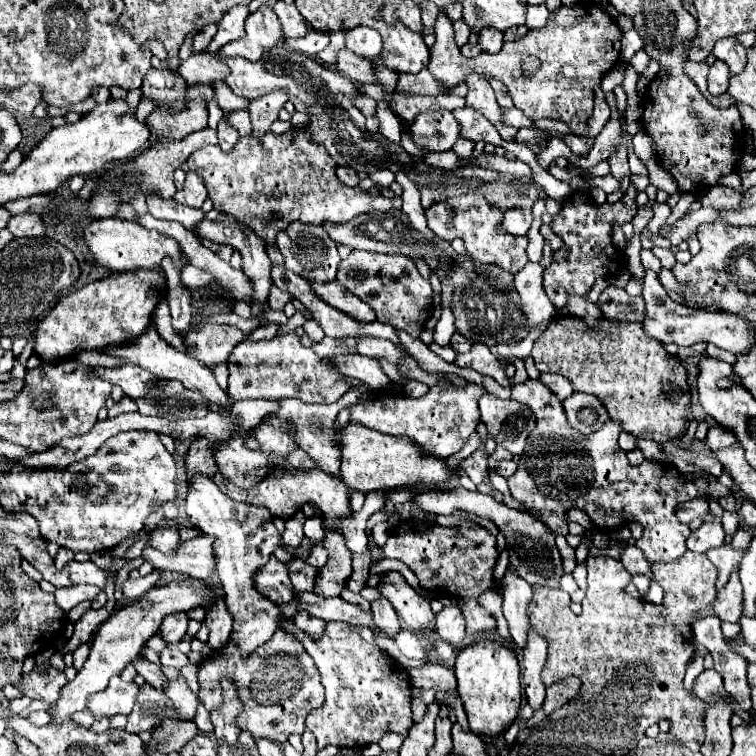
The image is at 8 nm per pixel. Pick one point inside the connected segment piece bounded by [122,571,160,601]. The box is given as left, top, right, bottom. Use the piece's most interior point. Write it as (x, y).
(132, 590)

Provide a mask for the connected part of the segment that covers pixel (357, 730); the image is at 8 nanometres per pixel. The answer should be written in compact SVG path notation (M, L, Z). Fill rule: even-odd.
M356 635L356 641L342 641L342 643L308 643L302 641L304 649L308 655L314 659L320 675L322 675L322 685L326 687L326 701L320 709L312 711L306 717L306 729L310 729L316 735L318 749L324 749L328 745L336 747L352 747L352 749L362 749L370 743L378 743L384 733L394 731L406 735L410 725L412 725L412 709L410 709L410 681L404 675L404 669L378 645L366 643L360 635Z

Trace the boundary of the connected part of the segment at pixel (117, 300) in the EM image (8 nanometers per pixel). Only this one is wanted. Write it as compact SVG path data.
M138 269L138 273L112 273L100 281L62 297L50 315L36 331L36 353L46 363L56 363L82 349L98 351L112 343L138 337L148 327L156 305L166 289L166 275L162 269Z

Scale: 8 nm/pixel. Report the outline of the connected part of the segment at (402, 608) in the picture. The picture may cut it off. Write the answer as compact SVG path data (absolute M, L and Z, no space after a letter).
M382 573L382 583L378 587L382 595L394 605L398 617L402 623L410 629L430 629L436 631L434 627L434 613L430 609L430 601L422 599L406 581L400 573Z

